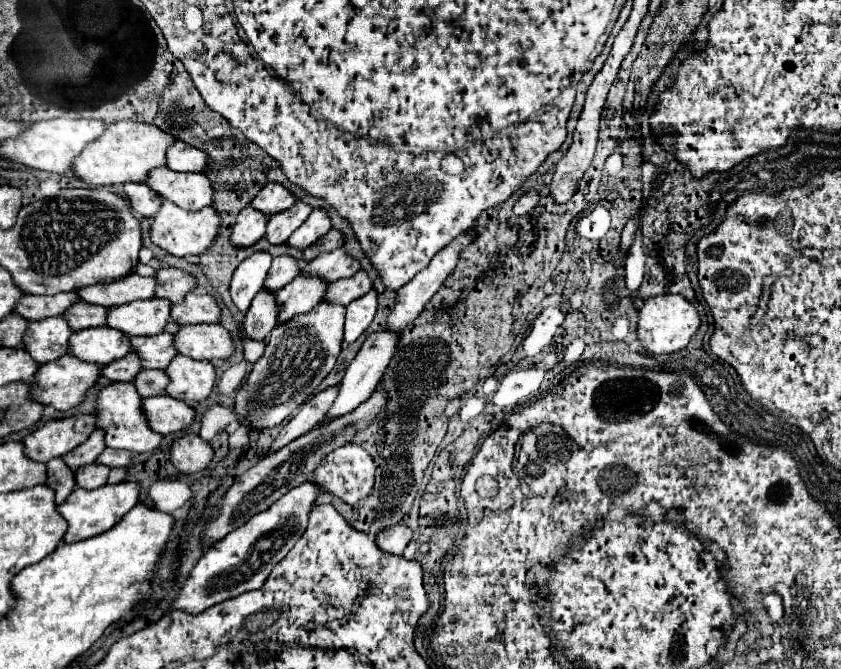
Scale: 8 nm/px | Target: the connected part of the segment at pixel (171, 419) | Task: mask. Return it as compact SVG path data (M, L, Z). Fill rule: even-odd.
M168 394L162 396L152 396L152 398L142 398L140 404L150 430L158 434L174 434L174 432L184 432L194 418L192 406L174 400Z

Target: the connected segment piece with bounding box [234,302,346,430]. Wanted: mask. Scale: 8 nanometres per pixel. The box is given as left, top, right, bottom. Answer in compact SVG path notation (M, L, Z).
M320 302L308 316L298 316L288 324L276 326L262 358L252 366L246 382L236 392L236 416L242 416L250 428L264 430L282 424L300 408L336 364L344 334L344 314L346 308L338 304Z

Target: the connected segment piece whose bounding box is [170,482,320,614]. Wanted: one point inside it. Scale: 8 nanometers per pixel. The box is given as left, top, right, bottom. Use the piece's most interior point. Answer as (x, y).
(242, 561)

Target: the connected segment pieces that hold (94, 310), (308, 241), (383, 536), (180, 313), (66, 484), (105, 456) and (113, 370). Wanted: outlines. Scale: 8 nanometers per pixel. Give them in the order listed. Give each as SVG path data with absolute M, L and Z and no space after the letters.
M80 300L80 302L74 302L64 312L64 318L72 330L84 330L84 328L94 328L94 326L104 326L104 314L106 314L106 308L84 304Z
M312 210L308 220L288 238L286 244L290 248L304 250L304 248L312 246L318 238L322 238L328 230L330 230L330 218L328 218L326 210Z
M396 524L392 528L386 528L384 532L380 532L376 536L376 544L380 550L402 556L404 548L408 546L408 542L412 540L412 530L404 524Z
M188 292L186 298L178 304L172 304L170 308L170 316L176 324L184 326L184 324L202 324L202 322L218 322L220 318L220 308L216 304L216 300L208 294L194 294Z
M52 458L46 464L46 470L48 470L46 486L54 490L54 502L62 504L66 500L66 496L76 488L74 470L70 470L62 458Z
M106 448L106 450L96 458L96 464L108 466L108 468L118 468L118 466L128 466L128 464L130 464L130 458L132 458L130 452L116 452L116 450Z
M128 352L124 358L102 366L100 376L108 378L110 382L132 382L138 370L140 370L140 358L136 356L136 352Z

